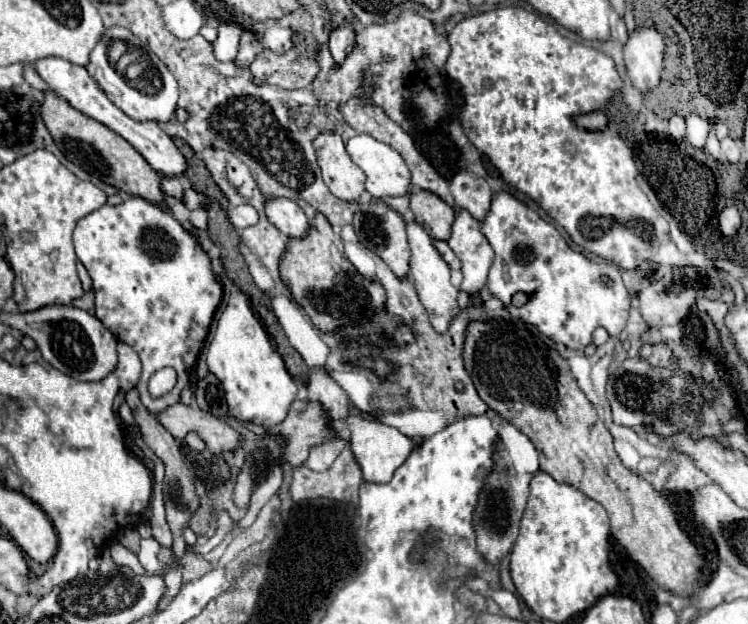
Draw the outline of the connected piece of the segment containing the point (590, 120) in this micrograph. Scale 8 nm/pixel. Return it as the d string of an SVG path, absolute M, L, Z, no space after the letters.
M592 112L582 120L582 126L586 130L604 130L608 126L608 116L604 112Z

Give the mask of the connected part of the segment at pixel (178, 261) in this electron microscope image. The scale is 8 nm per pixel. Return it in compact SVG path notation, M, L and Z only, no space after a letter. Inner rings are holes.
M132 196L118 206L104 204L102 208L84 216L76 224L74 246L78 260L86 266L94 284L98 320L106 324L106 328L114 334L116 340L132 346L142 360L142 376L138 380L138 390L144 406L152 414L158 414L168 406L180 402L180 390L190 380L190 370L196 364L196 356L206 338L214 310L222 300L222 286L218 284L210 266L210 258L200 248L198 240L188 234L168 210L162 210L144 198ZM166 366L176 370L176 386L168 394L152 398L148 392L148 378L156 370Z

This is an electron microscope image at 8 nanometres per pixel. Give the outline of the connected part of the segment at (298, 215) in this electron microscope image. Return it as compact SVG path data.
M288 198L266 202L266 216L286 238L302 238L310 228L310 220L302 208Z

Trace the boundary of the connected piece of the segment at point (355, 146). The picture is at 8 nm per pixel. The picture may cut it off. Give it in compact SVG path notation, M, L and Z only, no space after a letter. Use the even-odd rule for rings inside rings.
M358 134L348 140L346 152L350 154L352 162L356 162L362 172L366 174L366 190L370 192L372 198L384 200L384 198L396 198L396 196L406 196L410 192L410 170L404 162L404 158L388 144L374 140L370 134Z

